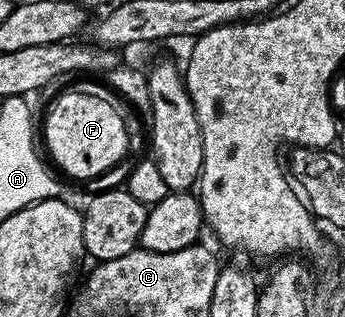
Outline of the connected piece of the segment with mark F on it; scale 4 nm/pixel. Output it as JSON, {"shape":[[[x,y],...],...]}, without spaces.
{"shape":[[[71,90],[63,94],[51,106],[47,123],[41,126],[41,134],[47,137],[50,161],[60,166],[71,178],[95,178],[115,166],[128,153],[125,124],[105,97],[86,94],[83,90]]]}

